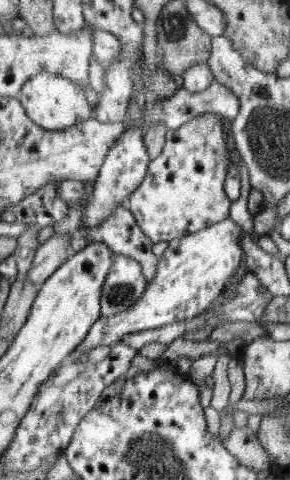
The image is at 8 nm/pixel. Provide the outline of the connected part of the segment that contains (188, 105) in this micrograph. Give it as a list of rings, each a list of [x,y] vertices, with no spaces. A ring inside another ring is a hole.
[[[214,81],[211,86],[207,86],[207,89],[201,90],[201,92],[192,93],[182,87],[171,98],[165,98],[163,102],[154,102],[152,97],[145,102],[145,108],[143,108],[143,118],[146,120],[144,133],[151,124],[160,124],[160,122],[163,122],[168,130],[175,130],[192,120],[193,116],[207,114],[207,112],[213,112],[217,116],[227,118],[230,123],[239,114],[239,108],[241,108],[239,97],[219,81]]]

